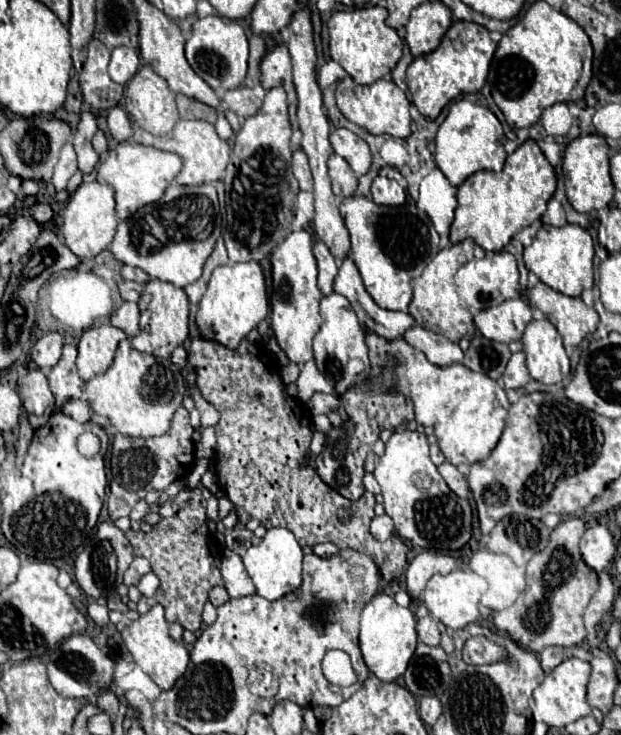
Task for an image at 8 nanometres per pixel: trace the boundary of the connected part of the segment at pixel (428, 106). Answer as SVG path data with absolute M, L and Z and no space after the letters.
M454 21L438 49L428 55L416 57L406 71L406 85L416 109L434 121L440 111L462 93L476 93L486 84L488 69L496 51L496 43L490 39L486 27L470 21Z

